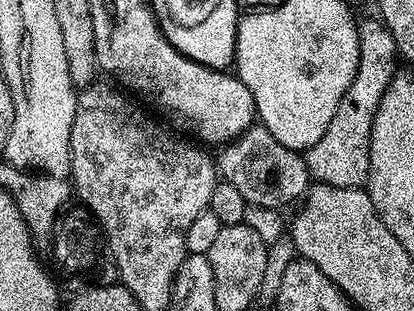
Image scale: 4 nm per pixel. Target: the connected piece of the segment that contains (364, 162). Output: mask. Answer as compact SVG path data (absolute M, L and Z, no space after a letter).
M373 18L361 19L359 31L361 56L354 80L346 94L342 95L325 134L302 152L309 177L318 184L343 188L364 188L367 185L370 170L370 134L374 126L374 114L378 114L382 94L386 94L386 86L390 86L392 77L398 71L396 65L398 53L390 30L385 28L379 19Z

